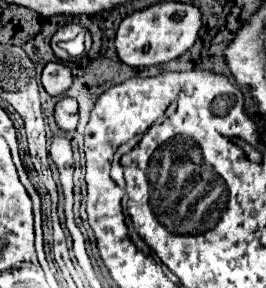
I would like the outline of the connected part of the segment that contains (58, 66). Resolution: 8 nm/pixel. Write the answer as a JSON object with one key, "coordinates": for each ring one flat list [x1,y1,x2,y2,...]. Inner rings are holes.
{"coordinates":[[48,62,42,70,42,86,50,96,62,96,72,86,72,72,62,62]]}

